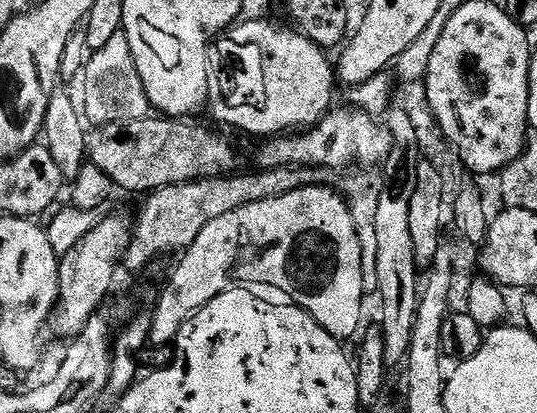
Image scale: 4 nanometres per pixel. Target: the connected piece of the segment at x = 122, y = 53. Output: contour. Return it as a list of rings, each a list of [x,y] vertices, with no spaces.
[[[124,31],[112,35],[107,46],[90,55],[85,63],[84,80],[83,116],[90,125],[126,124],[132,120],[144,120],[150,115],[151,105],[143,90],[143,82],[139,78],[139,70]]]

